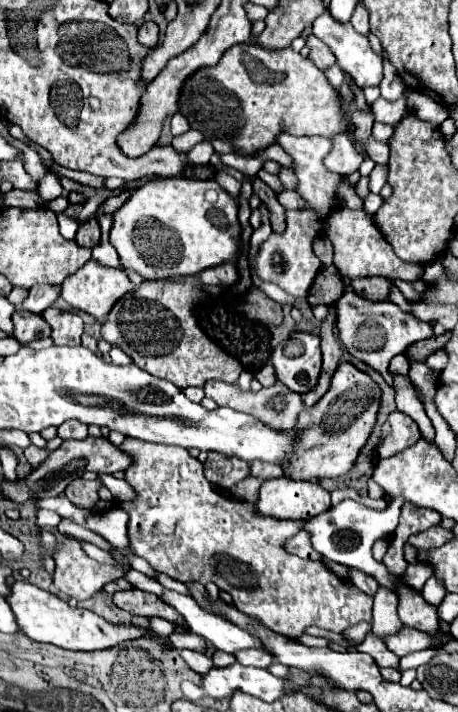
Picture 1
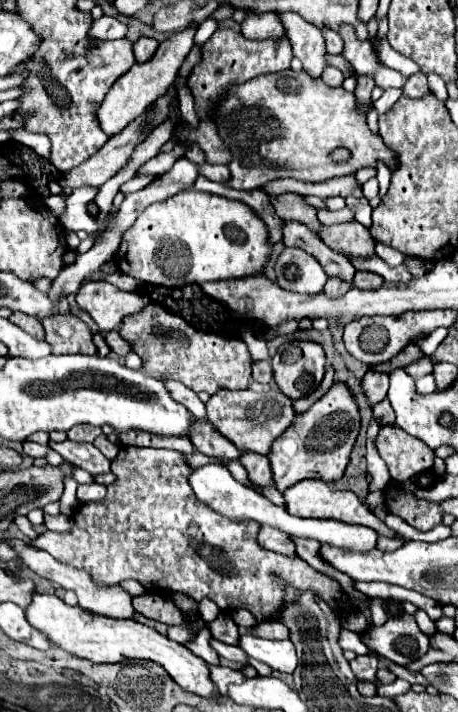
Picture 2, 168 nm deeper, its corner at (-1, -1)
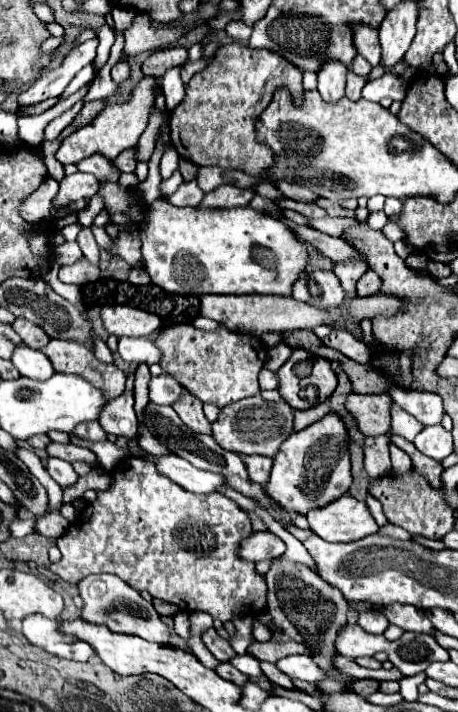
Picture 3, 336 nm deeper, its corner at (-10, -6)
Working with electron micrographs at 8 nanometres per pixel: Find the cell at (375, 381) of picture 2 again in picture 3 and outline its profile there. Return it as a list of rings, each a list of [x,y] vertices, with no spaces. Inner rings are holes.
[[[350,393],[346,407],[356,417],[358,427],[364,435],[382,435],[390,429],[390,409],[392,397],[390,393],[378,395],[356,395]]]

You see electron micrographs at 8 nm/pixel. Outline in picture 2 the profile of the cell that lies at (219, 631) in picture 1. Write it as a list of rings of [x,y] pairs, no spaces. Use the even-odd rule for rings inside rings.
[[[243,634],[239,646],[247,652],[247,656],[267,664],[275,672],[293,674],[297,668],[297,654],[291,640],[263,640]]]

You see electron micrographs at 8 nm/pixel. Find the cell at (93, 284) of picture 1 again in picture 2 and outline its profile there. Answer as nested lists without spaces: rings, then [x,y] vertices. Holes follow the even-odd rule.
[[[85,282],[77,292],[77,304],[89,312],[99,330],[119,330],[125,316],[133,316],[145,308],[145,300],[135,292],[123,292],[109,282]]]

